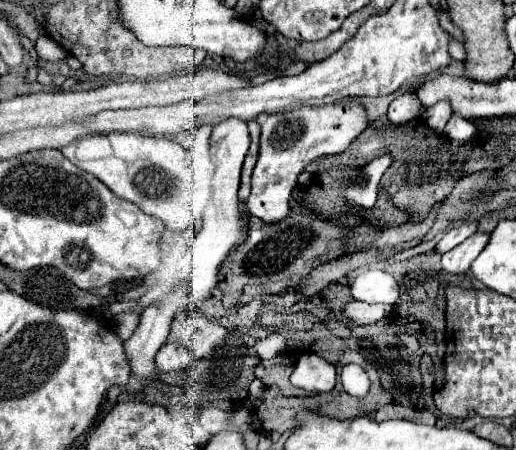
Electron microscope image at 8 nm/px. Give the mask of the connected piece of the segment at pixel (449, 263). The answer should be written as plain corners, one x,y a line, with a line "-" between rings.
476,233
468,237
464,243
456,245
452,251
442,255
442,269
446,273
466,273
470,269
472,259
480,255
480,251
488,243
488,233

